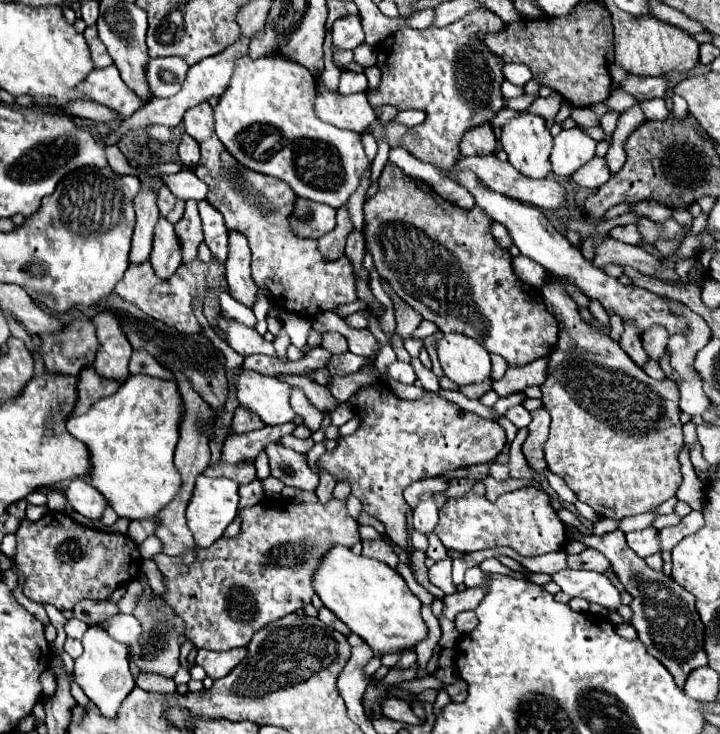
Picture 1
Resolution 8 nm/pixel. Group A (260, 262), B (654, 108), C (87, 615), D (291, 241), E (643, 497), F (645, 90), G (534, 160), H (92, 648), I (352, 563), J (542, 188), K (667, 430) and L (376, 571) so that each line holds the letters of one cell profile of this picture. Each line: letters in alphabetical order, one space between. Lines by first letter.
A D
B
C
E K
F
G
H
I L
J

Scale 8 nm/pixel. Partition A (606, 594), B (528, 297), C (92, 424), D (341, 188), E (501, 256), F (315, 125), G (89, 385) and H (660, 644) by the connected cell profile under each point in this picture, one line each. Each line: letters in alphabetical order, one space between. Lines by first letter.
A
B E
C
D F
G
H

